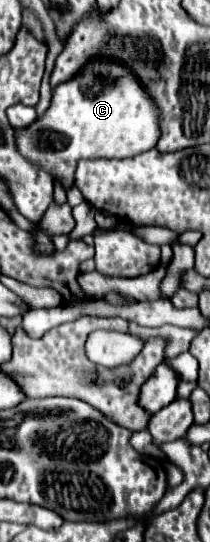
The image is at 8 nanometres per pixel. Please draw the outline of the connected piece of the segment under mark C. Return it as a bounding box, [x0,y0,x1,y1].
[16,57,160,189]

